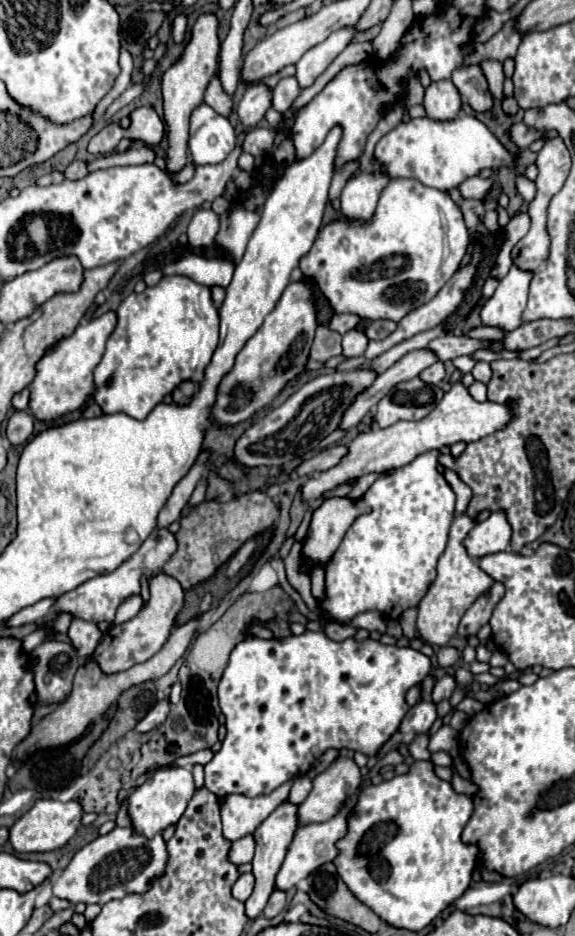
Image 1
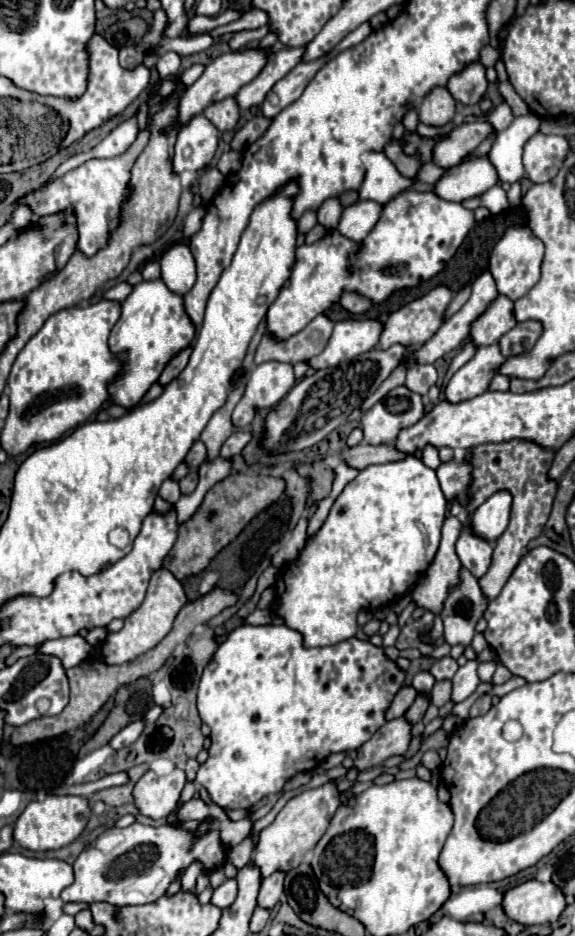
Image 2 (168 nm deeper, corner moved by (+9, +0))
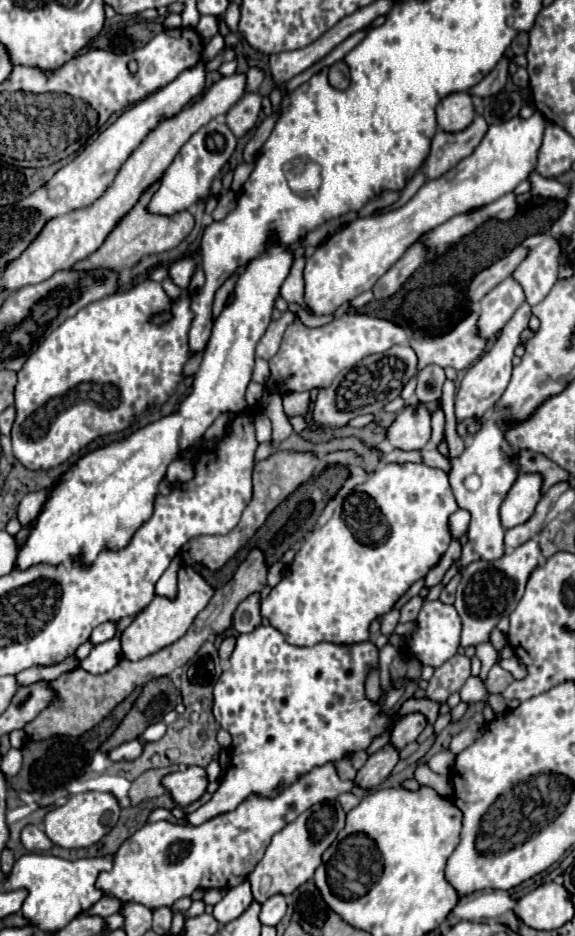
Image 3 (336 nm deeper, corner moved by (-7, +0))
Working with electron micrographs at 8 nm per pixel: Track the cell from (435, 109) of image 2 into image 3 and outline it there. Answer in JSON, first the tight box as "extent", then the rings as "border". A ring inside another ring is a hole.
{"extent":[436,92,474,132],"border":[[[466,92],[446,96],[436,108],[436,120],[438,126],[446,132],[460,132],[468,128],[468,124],[474,120],[472,96]]]}

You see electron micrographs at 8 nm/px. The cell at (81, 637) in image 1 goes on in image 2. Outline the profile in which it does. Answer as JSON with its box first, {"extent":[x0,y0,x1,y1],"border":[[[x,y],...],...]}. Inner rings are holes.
{"extent":[40,634,92,668],"border":[[[76,634],[76,636],[48,640],[40,646],[40,652],[60,656],[64,668],[72,668],[88,658],[88,654],[92,652],[92,646],[80,634]]]}

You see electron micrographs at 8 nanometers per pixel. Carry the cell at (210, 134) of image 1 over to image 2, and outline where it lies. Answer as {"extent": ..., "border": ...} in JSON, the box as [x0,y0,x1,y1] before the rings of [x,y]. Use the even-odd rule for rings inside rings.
{"extent":[174,114,218,174],"border":[[[204,114],[192,116],[192,120],[178,132],[174,148],[174,172],[180,174],[182,170],[200,170],[210,164],[216,154],[218,140],[218,128]]]}

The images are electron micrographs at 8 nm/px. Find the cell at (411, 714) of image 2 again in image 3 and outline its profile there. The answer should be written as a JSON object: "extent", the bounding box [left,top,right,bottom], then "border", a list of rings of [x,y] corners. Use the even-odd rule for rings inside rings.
{"extent":[390,712,426,750],"border":[[[418,712],[414,714],[408,714],[404,716],[390,732],[390,744],[396,748],[396,750],[402,750],[406,744],[414,742],[418,738],[418,734],[426,728],[426,718]]]}

